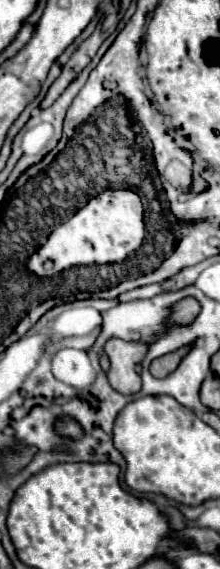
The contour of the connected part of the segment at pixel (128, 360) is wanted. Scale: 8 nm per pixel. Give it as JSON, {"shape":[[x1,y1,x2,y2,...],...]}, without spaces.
{"shape":[[110,339,106,343,106,355,110,357,110,373,108,379,112,387,124,395,134,395,140,391,140,375,134,371,134,367,146,357,148,345,142,341,122,341,122,339]]}

